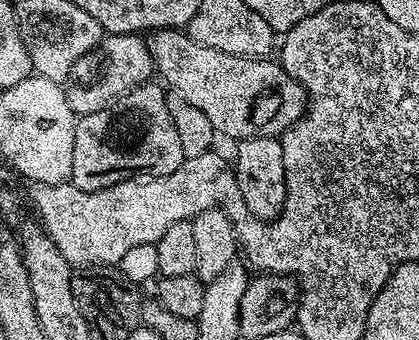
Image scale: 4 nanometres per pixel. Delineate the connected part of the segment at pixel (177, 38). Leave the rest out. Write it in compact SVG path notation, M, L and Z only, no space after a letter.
M182 29L157 30L146 39L151 59L155 61L155 74L163 77L162 81L174 93L181 96L181 100L189 100L200 112L209 116L209 124L213 124L216 135L234 140L269 136L279 138L287 133L292 126L302 122L307 113L307 90L285 72L285 68L270 57L246 58L233 56L229 52L221 52L217 48L209 48L205 44L197 44Z

